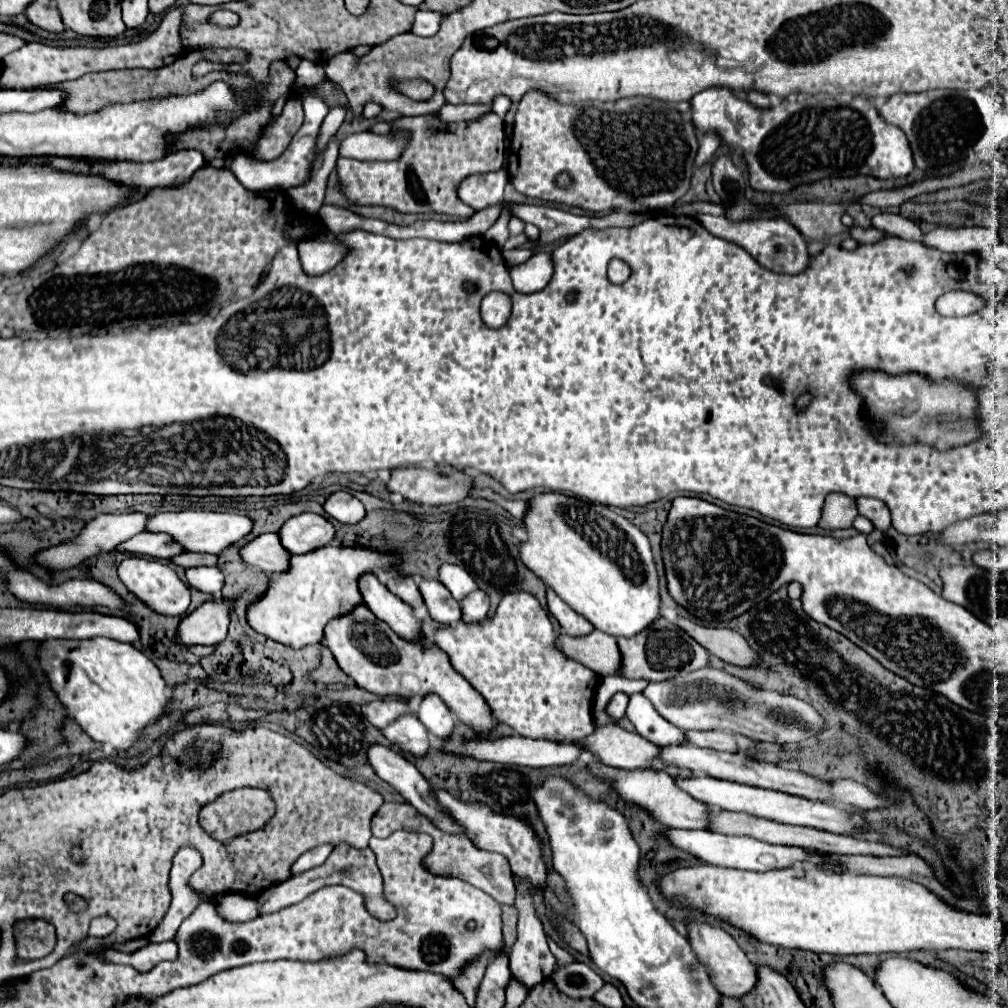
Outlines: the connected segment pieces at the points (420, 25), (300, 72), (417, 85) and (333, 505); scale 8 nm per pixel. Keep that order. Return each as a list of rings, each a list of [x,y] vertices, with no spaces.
[[[418,11],[418,13],[416,13],[414,27],[412,27],[412,33],[414,33],[414,35],[420,35],[420,37],[436,35],[436,31],[440,29],[440,19],[444,19],[444,15],[446,15],[446,13]]]
[[[307,59],[301,60],[295,73],[297,78],[294,88],[297,90],[313,87],[324,80],[326,76],[322,64]]]
[[[412,79],[412,81],[402,81],[398,85],[400,93],[406,93],[414,101],[426,101],[434,95],[434,87],[422,79]]]
[[[346,491],[332,493],[324,503],[324,511],[342,523],[358,523],[366,515],[364,505]]]

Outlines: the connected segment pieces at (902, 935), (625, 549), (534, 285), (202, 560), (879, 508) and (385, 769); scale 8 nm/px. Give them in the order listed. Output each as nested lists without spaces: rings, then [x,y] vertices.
[[[692,865],[666,875],[660,883],[660,891],[670,899],[684,899],[686,905],[724,917],[732,925],[744,929],[752,937],[778,945],[806,949],[814,953],[830,955],[858,955],[858,953],[906,953],[906,951],[986,951],[996,953],[1006,937],[1006,925],[1002,917],[992,913],[968,913],[944,903],[938,895],[928,891],[924,885],[902,879],[902,877],[874,877],[862,873],[834,873],[822,869],[782,869],[782,871],[740,871],[716,865]]]
[[[552,491],[532,497],[522,521],[526,541],[520,543],[520,561],[598,631],[632,637],[660,617],[658,573],[650,543],[626,517],[606,505]]]
[[[546,253],[532,255],[526,263],[508,267],[514,291],[518,293],[536,293],[540,291],[552,277],[552,261]]]
[[[180,553],[174,555],[170,561],[188,569],[188,567],[200,567],[200,565],[216,565],[216,555],[208,555],[208,553]]]
[[[858,499],[858,513],[868,517],[876,529],[880,529],[884,535],[888,533],[890,527],[890,511],[884,503],[880,503],[878,499]]]
[[[372,743],[372,747],[368,747],[368,751],[366,751],[366,757],[368,757],[368,763],[372,765],[372,769],[376,771],[376,775],[378,775],[380,779],[384,779],[386,783],[390,783],[390,785],[392,785],[408,803],[412,803],[422,815],[430,817],[436,827],[440,827],[442,831],[448,831],[448,833],[464,833],[464,829],[462,829],[458,823],[454,823],[450,817],[446,817],[446,815],[442,813],[440,805],[438,805],[436,799],[432,797],[432,787],[430,787],[428,781],[422,777],[422,773],[420,773],[410,761],[406,761],[400,753],[392,751],[390,747],[384,747],[384,745],[380,745],[380,743]]]

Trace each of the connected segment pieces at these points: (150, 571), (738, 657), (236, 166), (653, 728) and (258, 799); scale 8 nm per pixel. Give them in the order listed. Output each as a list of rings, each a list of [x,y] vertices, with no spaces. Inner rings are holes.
[[[126,557],[118,565],[118,577],[130,593],[134,593],[146,607],[150,607],[158,615],[184,615],[190,605],[188,587],[178,579],[178,575],[168,565],[160,561],[144,557]]]
[[[678,617],[676,625],[684,629],[700,645],[704,645],[712,655],[720,657],[724,663],[730,663],[736,667],[760,667],[762,665],[760,655],[756,655],[756,651],[752,651],[746,639],[732,629],[704,627],[684,617]]]
[[[312,91],[304,95],[302,105],[304,105],[304,115],[306,115],[304,125],[300,127],[300,131],[294,135],[292,143],[286,147],[286,151],[278,159],[256,161],[254,157],[248,157],[248,155],[236,155],[232,159],[230,171],[236,175],[236,179],[249,191],[273,189],[286,191],[290,187],[304,185],[310,179],[310,175],[314,171],[314,165],[318,161],[318,155],[320,155],[320,149],[316,147],[316,139],[318,139],[318,133],[320,133],[320,125],[322,125],[324,117],[328,115],[330,107],[326,105],[326,101],[320,95],[316,95]]]
[[[640,693],[630,695],[626,717],[632,721],[638,735],[642,735],[644,739],[652,741],[658,747],[686,743],[684,731],[674,727],[666,719],[662,719],[656,713],[656,709],[652,707],[652,703],[648,699],[644,699],[644,695],[640,695]]]
[[[236,789],[232,793],[220,795],[212,803],[204,805],[200,809],[198,819],[200,819],[200,825],[204,827],[204,831],[212,839],[216,839],[220,843],[228,843],[234,837],[262,829],[272,815],[274,815],[274,799],[264,789]]]

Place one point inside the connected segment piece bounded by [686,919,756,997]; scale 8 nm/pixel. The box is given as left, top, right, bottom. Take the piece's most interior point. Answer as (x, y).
(732, 974)

